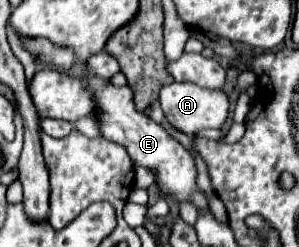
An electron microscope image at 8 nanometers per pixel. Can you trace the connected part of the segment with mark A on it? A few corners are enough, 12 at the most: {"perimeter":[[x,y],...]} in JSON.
{"perimeter":[[171,83],[159,93],[165,119],[181,133],[219,129],[223,91]]}

